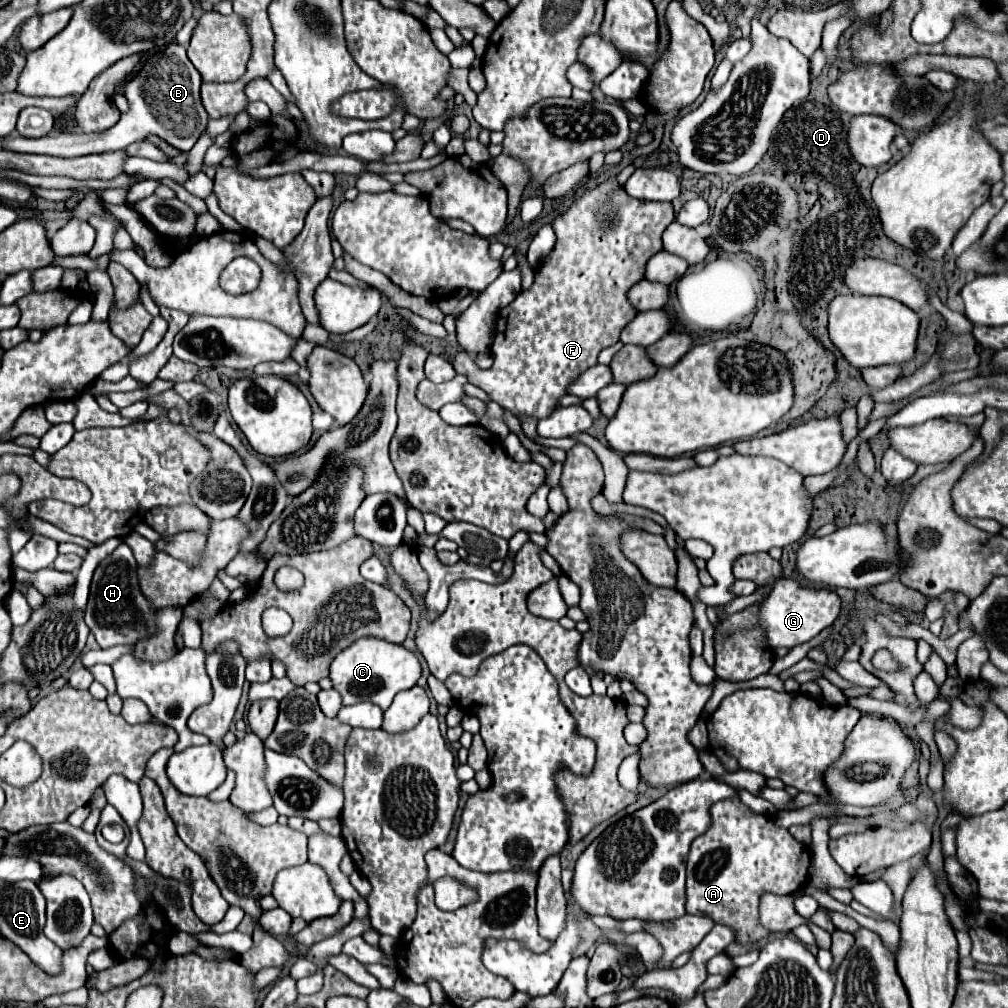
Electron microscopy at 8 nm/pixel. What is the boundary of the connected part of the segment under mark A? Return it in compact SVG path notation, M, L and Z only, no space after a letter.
M721 799L711 807L713 825L691 843L687 857L687 913L691 915L707 915L715 923L727 925L735 931L737 941L745 941L745 945L753 945L771 935L771 931L763 931L759 923L759 899L763 893L789 895L795 889L805 885L805 875L809 869L809 849L795 841L785 827L779 827L771 817L763 813L755 813L741 799Z

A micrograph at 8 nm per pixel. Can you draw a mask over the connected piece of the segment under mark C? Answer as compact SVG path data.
M365 637L355 641L351 647L341 651L333 659L329 669L329 679L333 683L333 689L339 691L343 705L369 701L379 705L381 709L387 709L399 691L413 687L419 675L421 675L421 665L411 651L407 651L401 645L379 641L375 637Z

